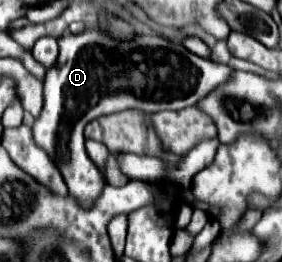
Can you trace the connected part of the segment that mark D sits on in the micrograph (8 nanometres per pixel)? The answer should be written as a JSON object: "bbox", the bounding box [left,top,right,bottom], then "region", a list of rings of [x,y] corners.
{"bbox":[31,30,233,208],"region":[[[85,30],[79,36],[63,34],[61,36],[61,64],[49,70],[45,76],[43,90],[43,110],[35,118],[31,130],[33,140],[39,148],[47,152],[53,164],[59,168],[69,194],[81,208],[93,208],[95,200],[101,196],[105,188],[105,178],[95,162],[89,158],[85,150],[83,126],[101,114],[113,114],[121,110],[143,110],[143,112],[159,112],[159,110],[181,110],[187,106],[195,106],[203,96],[213,92],[217,86],[223,86],[231,80],[233,68],[225,64],[217,64],[213,60],[201,58],[189,52],[183,44],[169,42],[161,36],[137,36],[133,42],[119,42],[105,36],[99,30]]]}

